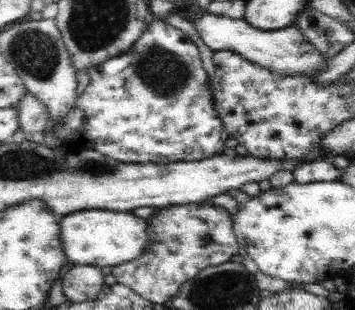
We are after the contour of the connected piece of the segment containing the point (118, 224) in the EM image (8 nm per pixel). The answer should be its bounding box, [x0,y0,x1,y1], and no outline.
[59,210,146,269]

